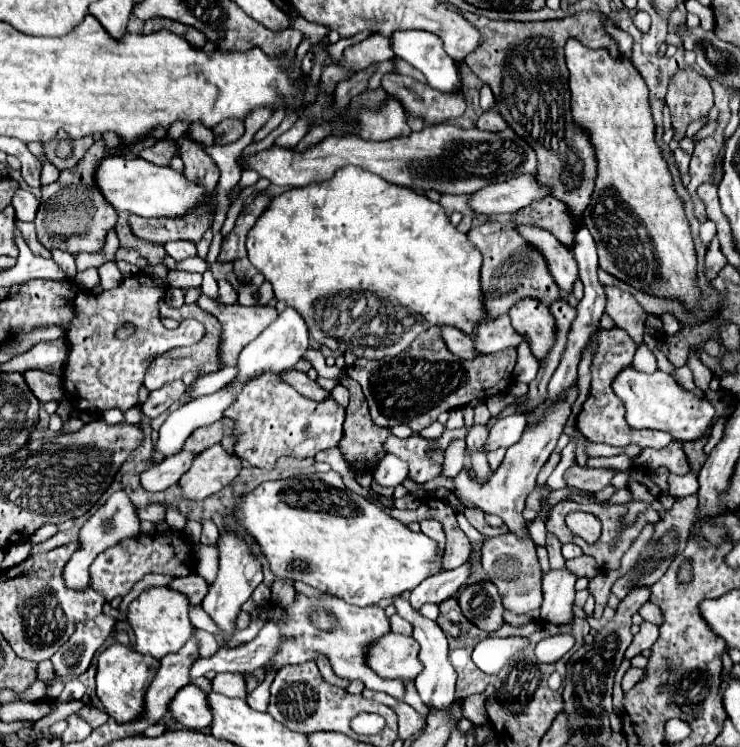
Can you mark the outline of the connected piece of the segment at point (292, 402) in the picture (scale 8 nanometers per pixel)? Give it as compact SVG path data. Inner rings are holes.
M262 372L256 380L246 380L224 412L226 418L234 420L234 454L258 468L274 468L280 456L306 458L316 456L320 450L336 448L343 436L345 414L346 408L336 406L331 395L324 402L314 402L298 394L280 374L272 372Z

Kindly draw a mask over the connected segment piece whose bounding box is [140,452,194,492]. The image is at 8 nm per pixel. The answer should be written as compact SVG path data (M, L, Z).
M178 452L174 456L164 458L160 464L156 464L140 474L142 488L146 492L162 492L162 490L170 488L190 468L192 460L194 460L194 454L190 454L190 452Z

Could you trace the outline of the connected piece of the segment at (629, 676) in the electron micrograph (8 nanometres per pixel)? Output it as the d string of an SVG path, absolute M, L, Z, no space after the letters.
M630 668L626 674L624 674L624 678L622 678L622 690L624 692L628 692L630 688L634 688L634 684L638 682L638 680L642 680L642 676L644 676L644 668Z

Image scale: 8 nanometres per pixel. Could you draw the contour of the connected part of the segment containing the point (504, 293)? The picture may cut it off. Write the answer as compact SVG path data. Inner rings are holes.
M486 222L482 226L474 226L468 232L468 238L484 254L482 290L490 318L506 314L522 298L536 298L544 304L552 304L554 300L562 298L554 278L550 278L550 272L546 272L546 260L542 260L542 252L538 252L538 248L530 248L530 244L518 236L516 228L502 226L500 222Z

